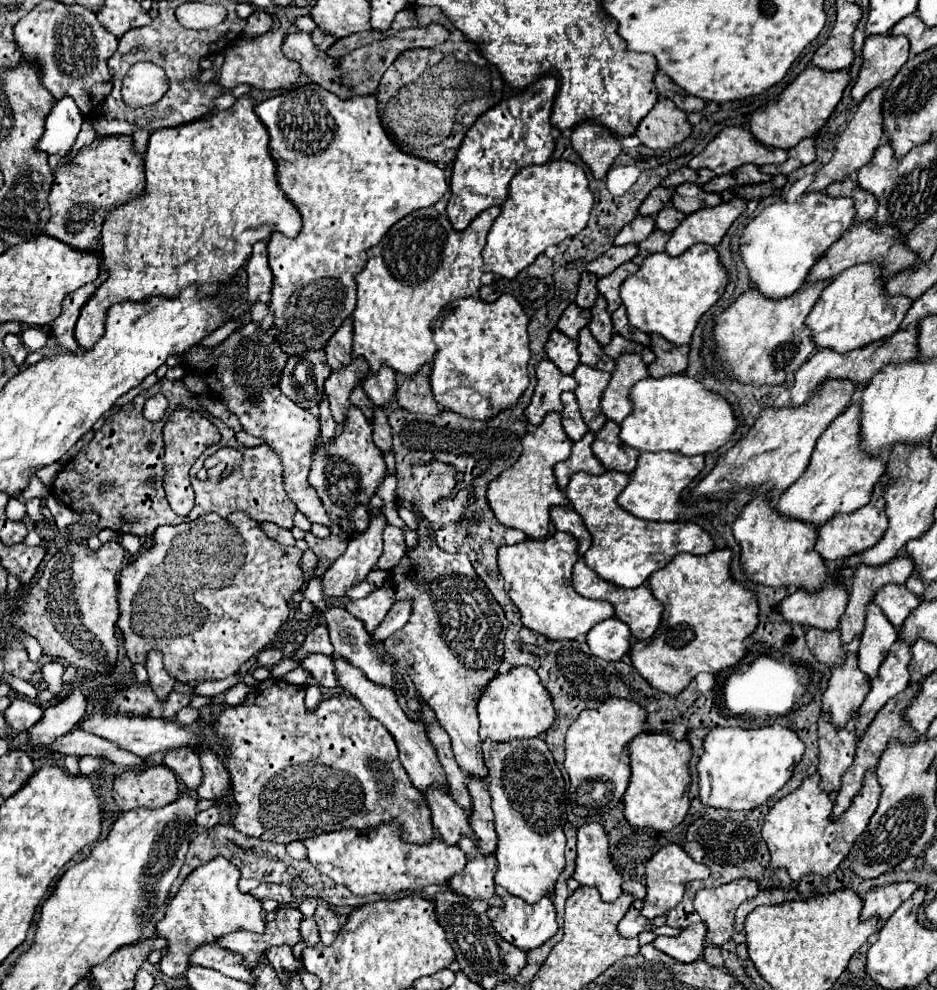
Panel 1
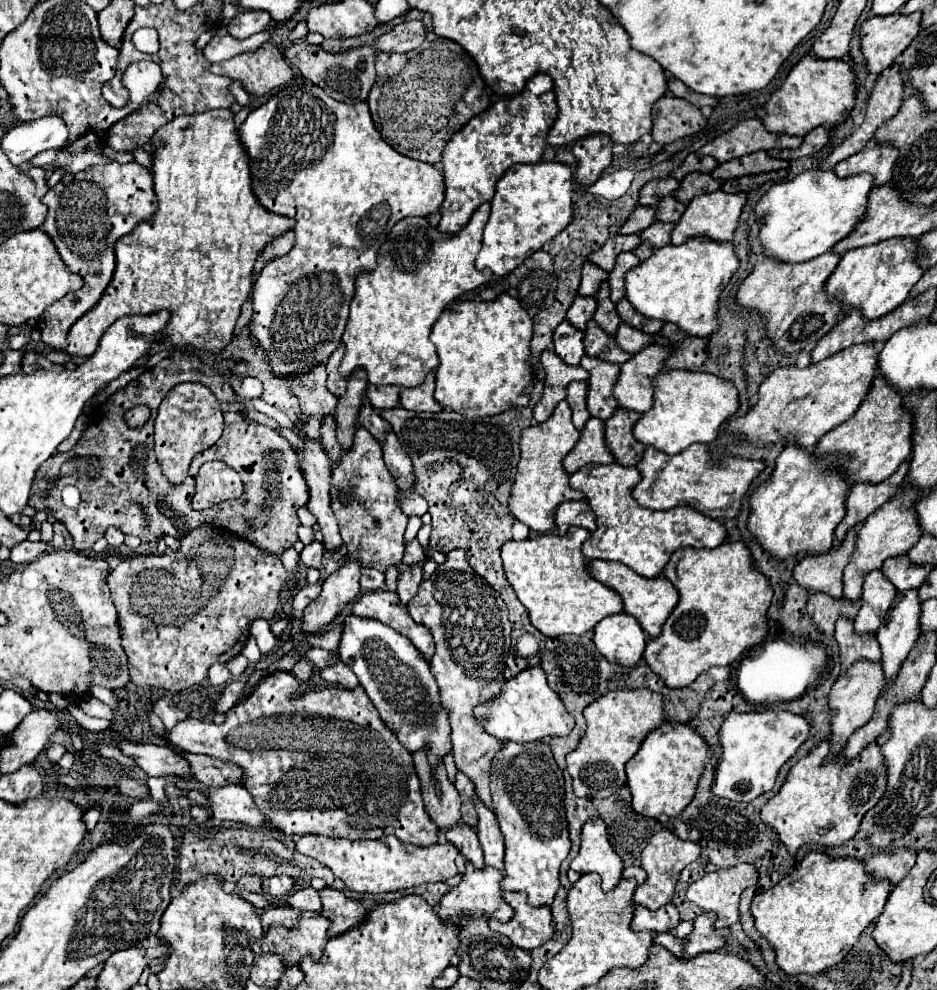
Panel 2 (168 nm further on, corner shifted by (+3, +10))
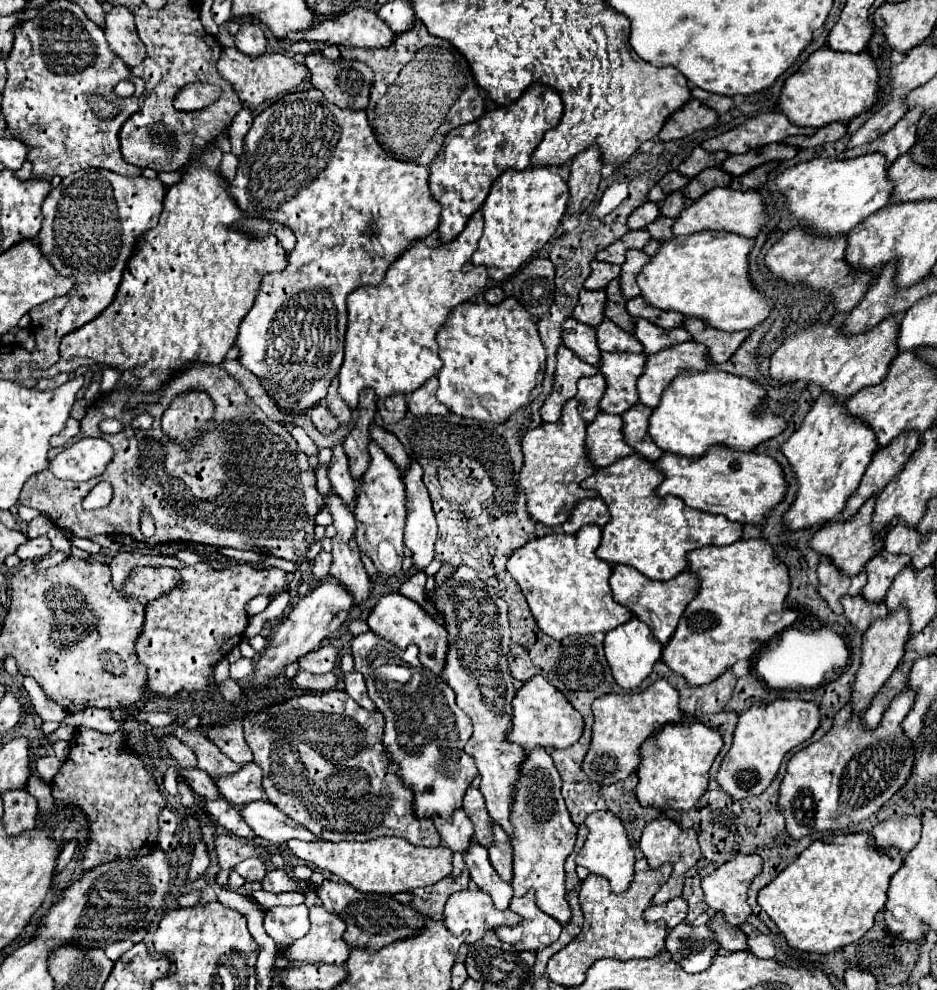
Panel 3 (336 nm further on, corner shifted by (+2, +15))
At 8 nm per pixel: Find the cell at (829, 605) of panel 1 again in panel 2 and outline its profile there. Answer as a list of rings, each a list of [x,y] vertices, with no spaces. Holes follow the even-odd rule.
[[[850,530],[850,534],[846,534],[844,542],[838,544],[836,548],[830,550],[830,554],[820,554],[818,558],[802,558],[798,562],[798,566],[794,568],[794,580],[798,582],[800,588],[804,588],[806,592],[824,592],[836,600],[842,598],[842,572],[846,568],[846,564],[850,562],[850,556],[856,548],[856,530]]]

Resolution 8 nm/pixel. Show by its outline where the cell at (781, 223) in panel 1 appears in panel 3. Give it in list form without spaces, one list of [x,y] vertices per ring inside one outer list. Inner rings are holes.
[[[879,151],[843,161],[817,157],[781,173],[777,177],[777,185],[787,197],[789,211],[803,227],[819,235],[835,237],[849,233],[855,225],[859,225],[859,221],[867,219],[889,203],[893,183],[887,175],[887,169],[889,165]]]

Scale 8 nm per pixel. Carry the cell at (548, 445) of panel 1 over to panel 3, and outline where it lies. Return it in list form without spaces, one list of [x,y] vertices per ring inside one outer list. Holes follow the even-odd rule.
[[[571,399],[563,407],[563,417],[557,423],[543,423],[537,429],[531,429],[523,437],[523,455],[525,463],[521,469],[521,487],[527,495],[527,509],[531,517],[543,525],[563,525],[575,505],[581,499],[597,497],[595,491],[581,489],[581,481],[595,473],[595,465],[587,457],[585,447],[585,427],[587,423],[577,411],[579,401]]]

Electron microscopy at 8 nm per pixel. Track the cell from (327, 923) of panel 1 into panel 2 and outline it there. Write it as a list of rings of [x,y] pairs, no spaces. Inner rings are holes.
[[[322,888],[320,898],[322,898],[322,916],[330,920],[328,928],[330,938],[354,928],[366,916],[366,908],[358,900],[350,900],[334,888]]]

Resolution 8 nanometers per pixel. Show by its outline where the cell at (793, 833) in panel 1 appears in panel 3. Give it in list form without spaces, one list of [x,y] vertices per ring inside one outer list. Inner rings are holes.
[[[905,687],[891,701],[875,729],[867,729],[847,703],[835,715],[833,727],[823,739],[803,747],[789,759],[779,789],[779,809],[793,839],[801,839],[813,831],[847,829],[877,813],[907,783],[915,765],[915,749],[911,749],[901,723],[913,703],[915,689]]]

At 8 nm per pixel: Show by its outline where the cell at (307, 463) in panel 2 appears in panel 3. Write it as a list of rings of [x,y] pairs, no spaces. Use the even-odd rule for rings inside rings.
[[[333,493],[329,497],[325,497],[325,505],[331,511],[333,519],[335,519],[335,529],[337,535],[333,537],[333,565],[331,565],[331,577],[335,577],[339,581],[339,585],[343,585],[351,597],[355,605],[361,605],[363,601],[369,599],[371,595],[371,577],[365,573],[365,567],[359,559],[359,547],[355,543],[355,527],[357,521],[351,513],[351,509],[347,509],[347,505],[343,505],[343,501],[339,501],[339,497]]]

